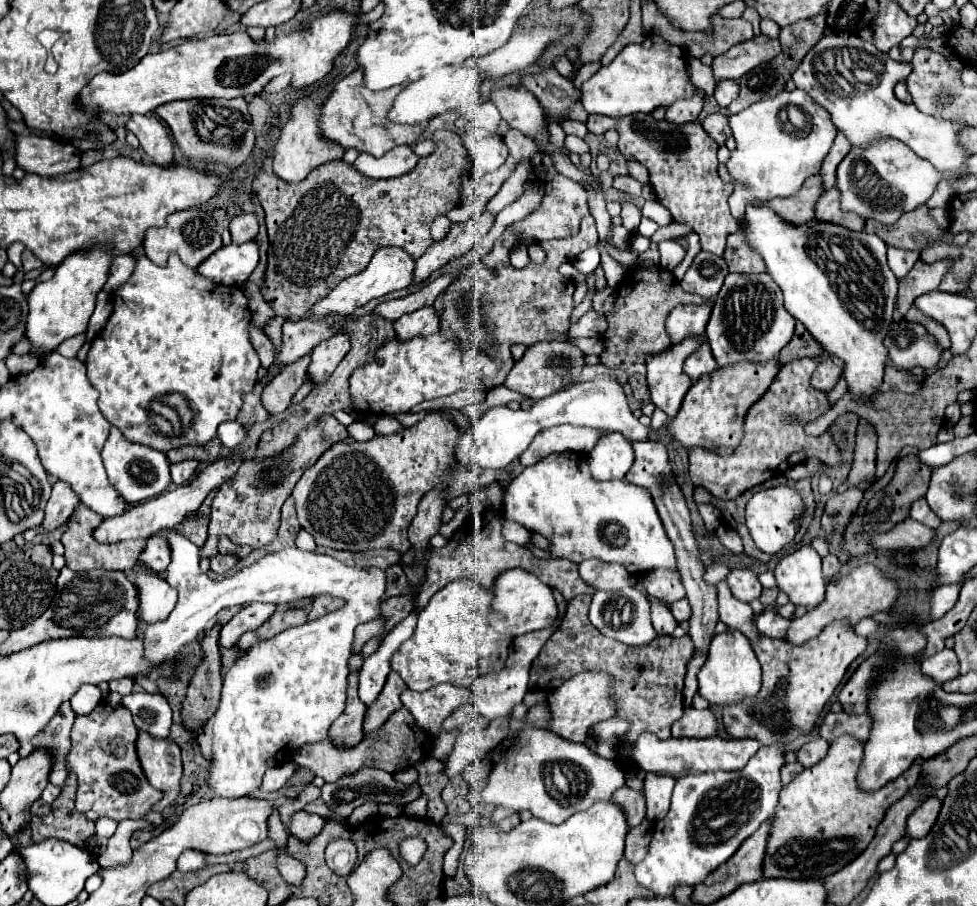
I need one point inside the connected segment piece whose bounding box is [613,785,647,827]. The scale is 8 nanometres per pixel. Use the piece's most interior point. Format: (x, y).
(634, 801)

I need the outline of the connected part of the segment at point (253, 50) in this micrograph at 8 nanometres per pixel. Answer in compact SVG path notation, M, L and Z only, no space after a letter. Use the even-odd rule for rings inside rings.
M379 3L371 13L361 17L345 15L341 11L323 15L313 21L309 31L275 37L273 43L253 41L247 33L215 35L203 39L191 39L181 45L163 49L159 53L145 55L133 69L125 73L99 73L79 93L79 103L87 113L111 113L111 115L133 115L153 113L159 105L177 99L233 99L245 95L259 95L263 87L277 75L291 71L291 85L301 89L323 79L333 59L345 49L351 27L355 21L377 21L383 13L385 3Z

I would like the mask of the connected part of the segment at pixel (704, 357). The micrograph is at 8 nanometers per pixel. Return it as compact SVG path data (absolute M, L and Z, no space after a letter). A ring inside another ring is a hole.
M703 343L695 353L691 353L687 359L685 359L685 365L683 365L683 371L689 375L689 379L695 383L699 381L703 375L709 375L717 369L717 363L713 359L713 353L711 353L711 347L709 343Z

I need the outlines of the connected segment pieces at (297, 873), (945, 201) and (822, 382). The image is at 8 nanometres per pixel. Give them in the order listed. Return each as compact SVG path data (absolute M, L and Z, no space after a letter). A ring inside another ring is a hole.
M279 855L277 863L279 863L279 871L281 871L281 875L285 877L287 883L297 885L305 877L305 867L297 859L293 859L289 855Z
M941 179L939 185L937 185L937 189L935 189L935 193L929 197L927 205L933 207L933 209L935 209L935 207L947 209L947 207L949 207L949 201L951 201L953 195L955 195L955 193L953 193L953 189L951 189L951 183L949 183L947 179Z
M829 357L827 361L821 361L811 377L811 385L821 391L831 391L839 377L843 375L843 361L839 357Z

